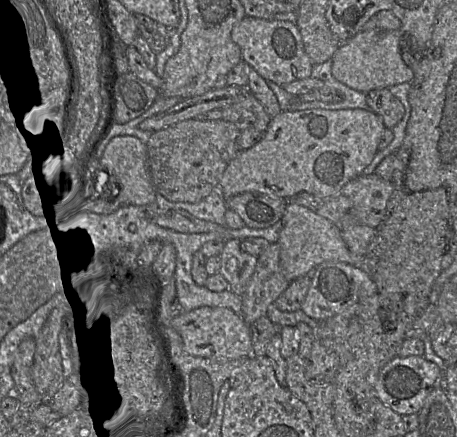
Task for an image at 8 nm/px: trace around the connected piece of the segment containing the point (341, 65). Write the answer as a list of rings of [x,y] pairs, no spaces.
[[[400,29],[360,31],[354,37],[339,45],[331,58],[332,75],[346,86],[365,94],[374,89],[411,82],[414,74],[402,59],[401,38],[402,32]]]

